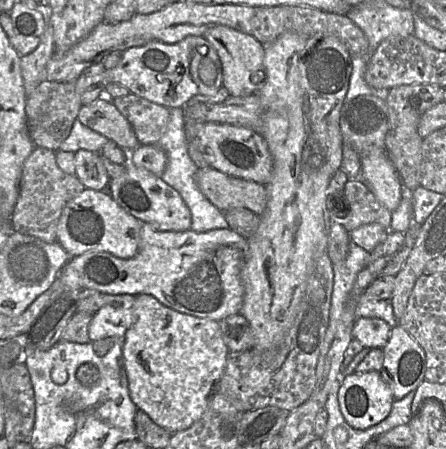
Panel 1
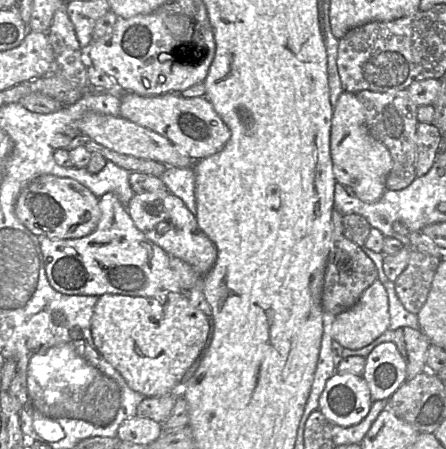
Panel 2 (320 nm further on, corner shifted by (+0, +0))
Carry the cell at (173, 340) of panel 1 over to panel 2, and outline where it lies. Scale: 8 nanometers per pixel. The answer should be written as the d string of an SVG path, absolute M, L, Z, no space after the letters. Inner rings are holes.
M184 292L170 293L165 297L106 293L98 297L91 321L92 337L98 351L121 374L131 389L146 397L177 393L193 376L204 353L209 328L208 316L193 307Z

